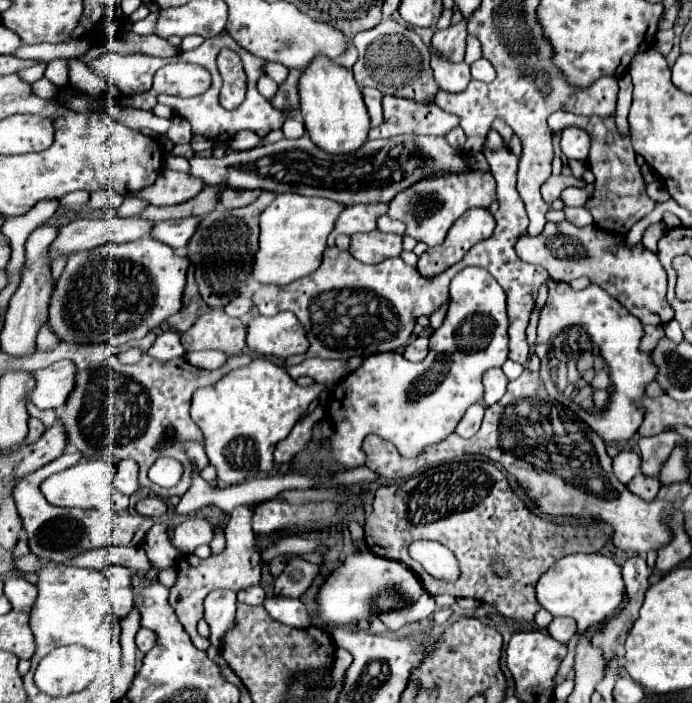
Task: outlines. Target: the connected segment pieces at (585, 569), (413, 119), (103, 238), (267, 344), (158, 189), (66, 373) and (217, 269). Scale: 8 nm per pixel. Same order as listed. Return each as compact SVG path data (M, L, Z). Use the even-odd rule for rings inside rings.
M568 555L560 561L556 561L538 581L536 585L536 599L542 609L552 613L554 617L572 617L576 619L576 635L567 644L567 655L560 664L556 675L556 686L565 681L569 672L573 669L575 648L580 638L594 623L608 617L614 613L614 609L622 603L622 593L624 593L624 581L620 567L614 563L614 559L606 555ZM600 613L600 617L598 617Z
M384 95L384 123L370 129L370 139L386 139L402 133L420 133L420 135L446 135L448 129L454 129L460 119L442 111L436 105L420 105L410 99L398 99Z
M108 215L98 219L76 219L60 229L56 241L50 247L50 257L56 257L58 251L70 255L84 249L94 249L102 243L116 241L134 241L144 235L150 235L156 223L140 217L120 217Z
M282 311L274 317L258 315L252 319L246 343L252 351L278 359L300 355L310 347L302 323L290 311Z
M164 169L164 171L160 171L154 185L150 185L138 193L124 193L124 197L130 197L130 195L142 197L142 199L150 201L152 205L178 205L178 203L184 203L184 201L192 199L194 195L198 195L202 191L202 187L204 187L202 179L196 179L188 173Z
M58 361L46 369L36 371L34 377L36 389L32 391L30 401L38 409L58 409L66 403L74 389L76 365L72 361Z
M264 191L252 205L240 209L218 207L202 219L198 231L188 243L188 257L198 269L196 279L198 279L200 295L208 303L208 307L212 309L226 307L248 285L256 247L258 247L258 235L260 235L258 219L260 213L274 201L274 197L276 193Z

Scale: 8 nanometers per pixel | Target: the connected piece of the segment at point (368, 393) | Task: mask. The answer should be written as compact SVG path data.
M464 267L450 283L450 307L440 329L430 337L430 353L420 363L400 363L400 353L368 355L362 365L342 379L328 397L328 415L334 433L328 439L334 461L342 467L364 467L366 457L361 447L368 433L390 439L402 457L418 457L428 445L436 445L454 433L472 403L482 401L482 373L488 367L500 367L508 359L508 317L506 295L502 287L482 267Z

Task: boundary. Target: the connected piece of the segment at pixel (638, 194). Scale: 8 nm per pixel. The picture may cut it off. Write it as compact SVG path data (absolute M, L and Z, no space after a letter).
M558 111L548 117L548 125L554 132L574 125L588 131L588 135L592 137L592 153L588 159L588 167L596 177L596 187L594 187L592 199L586 201L584 207L590 211L590 215L594 217L594 223L600 229L610 231L614 235L626 235L634 223L644 219L656 207L656 203L646 195L646 183L640 177L640 167L636 165L636 159L634 159L636 155L634 155L630 137L618 135L614 115L602 119L602 117L580 117L574 113Z

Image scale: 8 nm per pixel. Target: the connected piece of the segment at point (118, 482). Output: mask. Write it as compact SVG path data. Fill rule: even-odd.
M132 459L118 463L118 475L114 479L114 485L118 491L132 495L138 489L138 463Z

